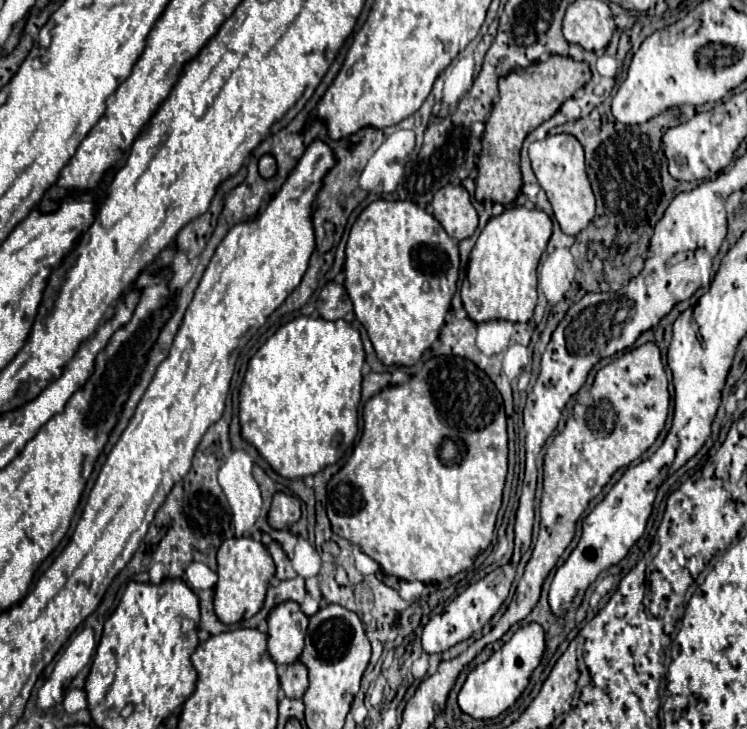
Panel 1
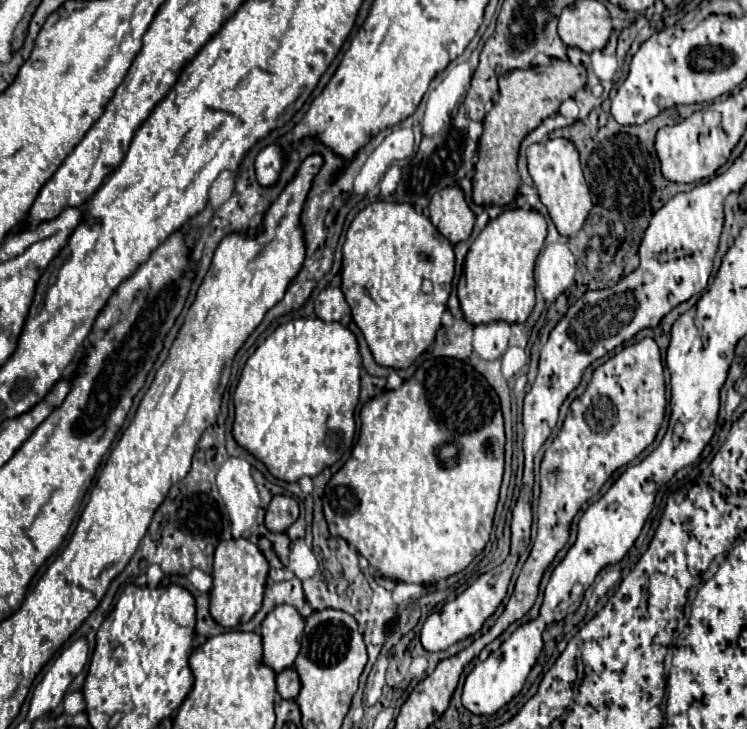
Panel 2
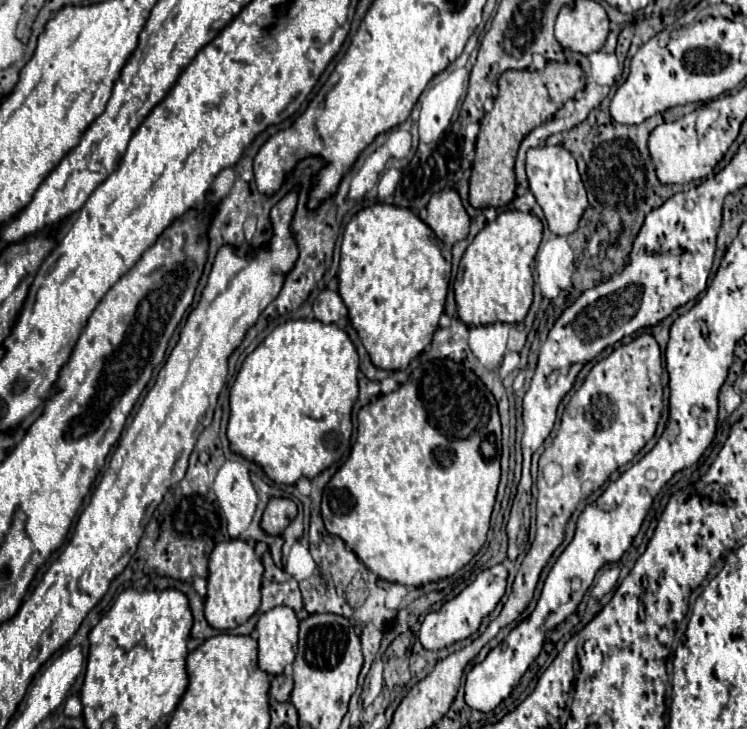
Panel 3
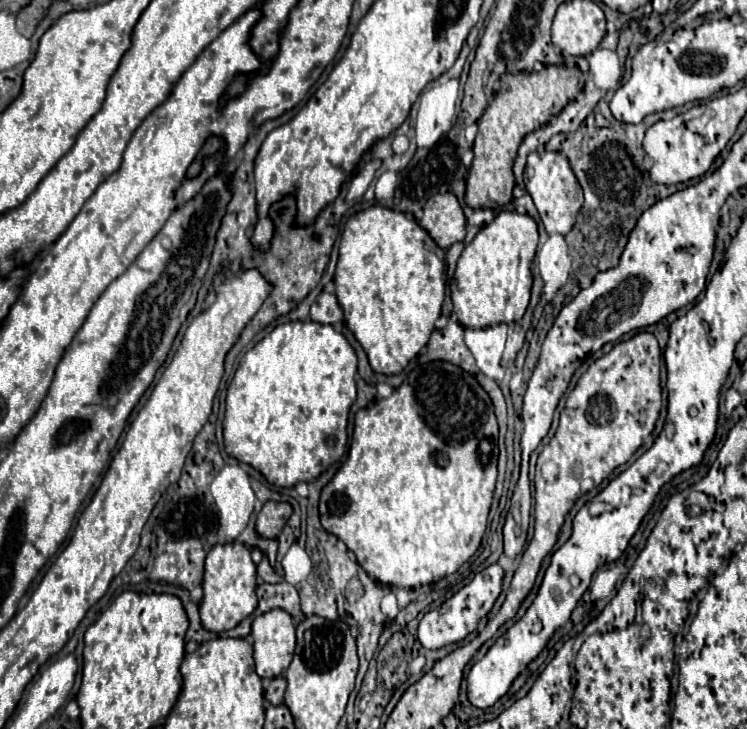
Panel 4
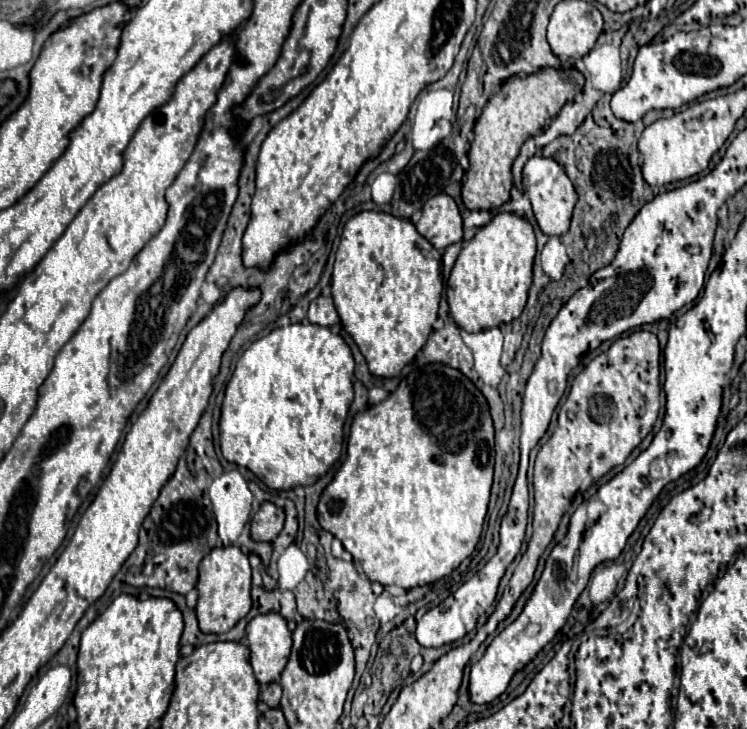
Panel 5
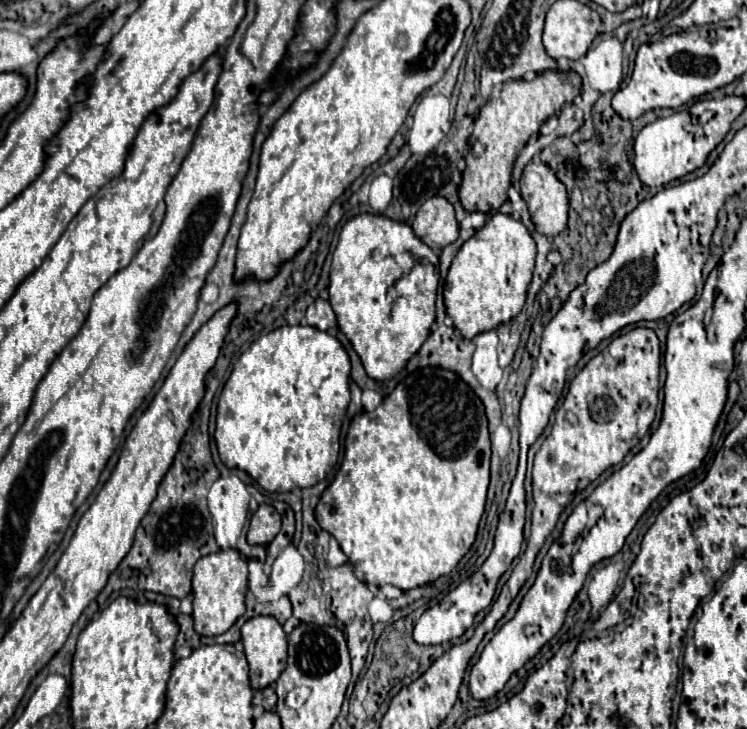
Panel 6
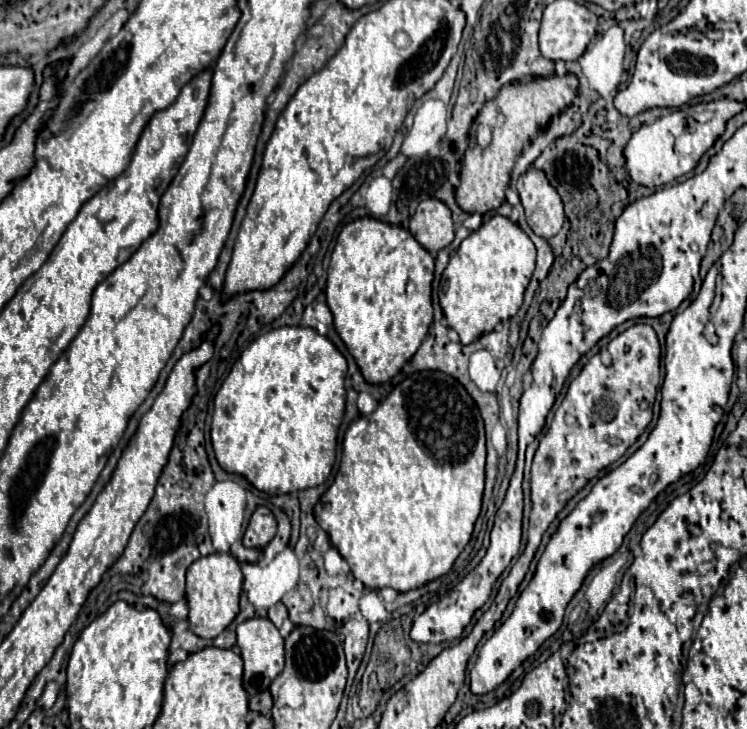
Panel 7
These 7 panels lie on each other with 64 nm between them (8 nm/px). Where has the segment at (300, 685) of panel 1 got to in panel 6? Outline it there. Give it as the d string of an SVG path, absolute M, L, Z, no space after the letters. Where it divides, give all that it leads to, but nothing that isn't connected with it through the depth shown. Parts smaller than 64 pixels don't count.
M268 686L268 688L260 690L260 692L256 692L252 704L254 704L254 706L264 706L266 712L274 710L274 706L276 706L276 692L274 692L274 686Z

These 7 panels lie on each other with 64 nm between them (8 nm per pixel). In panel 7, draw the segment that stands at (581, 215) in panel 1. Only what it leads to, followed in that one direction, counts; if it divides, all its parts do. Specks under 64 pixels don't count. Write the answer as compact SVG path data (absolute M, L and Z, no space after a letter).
M530 168L518 178L518 194L526 212L526 222L536 236L552 238L564 224L564 204L548 184L544 172Z

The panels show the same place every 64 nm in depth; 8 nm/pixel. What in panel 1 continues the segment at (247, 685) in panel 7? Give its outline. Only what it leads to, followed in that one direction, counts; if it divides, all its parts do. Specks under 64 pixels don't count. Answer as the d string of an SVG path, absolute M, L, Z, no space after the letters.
M280 602L268 616L268 654L276 666L292 664L304 648L308 618L296 602Z

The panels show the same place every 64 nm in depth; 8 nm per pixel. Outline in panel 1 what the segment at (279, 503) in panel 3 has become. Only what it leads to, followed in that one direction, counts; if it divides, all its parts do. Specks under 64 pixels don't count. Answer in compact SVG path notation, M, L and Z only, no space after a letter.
M284 492L274 494L268 512L268 524L276 530L288 530L294 522L298 522L298 518L300 518L300 500Z

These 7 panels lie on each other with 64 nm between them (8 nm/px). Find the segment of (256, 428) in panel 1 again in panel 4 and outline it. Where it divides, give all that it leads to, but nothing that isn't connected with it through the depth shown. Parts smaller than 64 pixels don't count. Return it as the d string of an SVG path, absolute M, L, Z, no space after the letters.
M288 322L276 326L252 350L248 350L228 386L224 414L224 450L238 462L256 468L270 484L292 488L298 482L314 482L346 450L348 412L356 400L356 354L348 340L332 326L316 322Z

